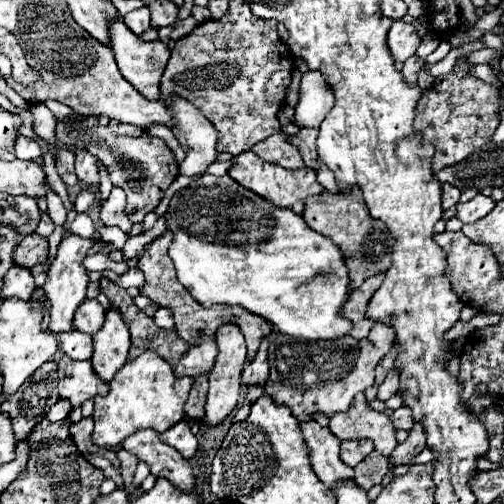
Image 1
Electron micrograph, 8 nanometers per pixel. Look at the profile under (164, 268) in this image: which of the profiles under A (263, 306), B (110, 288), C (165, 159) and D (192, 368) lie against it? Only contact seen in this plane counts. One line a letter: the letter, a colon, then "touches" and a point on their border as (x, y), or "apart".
A: touches (198, 301)
B: touches (181, 336)
C: apart
D: touches (199, 340)

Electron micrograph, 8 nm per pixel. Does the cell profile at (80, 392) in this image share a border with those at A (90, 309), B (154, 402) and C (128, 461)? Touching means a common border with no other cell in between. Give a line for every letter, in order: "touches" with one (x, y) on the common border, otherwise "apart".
A: apart
B: touches (105, 394)
C: apart

